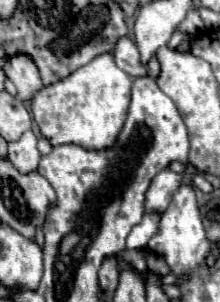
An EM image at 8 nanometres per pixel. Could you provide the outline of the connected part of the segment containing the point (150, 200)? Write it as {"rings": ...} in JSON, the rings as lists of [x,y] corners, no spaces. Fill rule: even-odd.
{"rings":[[[164,169],[162,173],[158,173],[152,179],[152,185],[148,187],[146,197],[144,197],[146,213],[150,213],[150,211],[156,211],[156,213],[164,211],[180,183],[182,183],[182,175],[180,173],[174,173],[170,169]]]}

